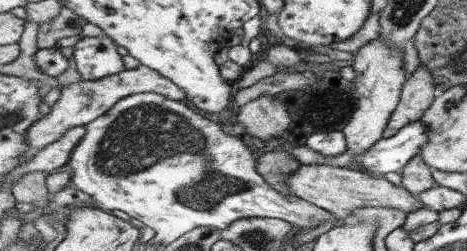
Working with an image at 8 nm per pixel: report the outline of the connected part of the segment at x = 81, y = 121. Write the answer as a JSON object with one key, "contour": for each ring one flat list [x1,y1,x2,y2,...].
{"contour":[[141,64,134,69,125,69,118,75,111,75,101,80,82,80,65,86,62,89,60,101,51,108,51,112,29,129,29,133,27,133,29,151,20,158,20,166,28,163,28,160,41,152,45,146,63,138,62,136,67,134,67,130,77,128,77,126,87,127,93,120,107,114,119,100,139,92,155,92,178,101,185,100,187,96,187,93,178,84,165,78,160,72]]}

